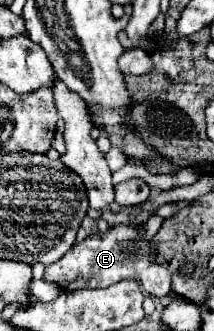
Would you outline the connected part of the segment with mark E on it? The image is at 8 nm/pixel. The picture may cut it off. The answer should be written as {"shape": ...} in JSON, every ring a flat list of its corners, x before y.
{"shape":[[116,224,108,228,106,236,92,234,82,242,76,242,68,254,64,254,52,266,46,266,42,280,54,282,62,290,82,290,82,288,108,288,116,282,132,278,142,284,150,296,166,296,172,290,170,272,166,266,156,262,156,246,146,240,146,230,138,224]]}

